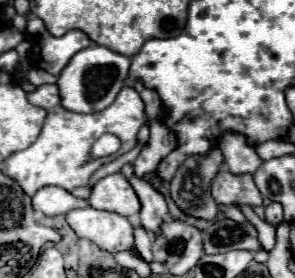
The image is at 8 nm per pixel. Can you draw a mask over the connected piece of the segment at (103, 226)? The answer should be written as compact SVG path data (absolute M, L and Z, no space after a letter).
M88 206L70 210L66 220L76 236L94 242L104 252L116 254L134 248L134 228L130 220L120 214Z

